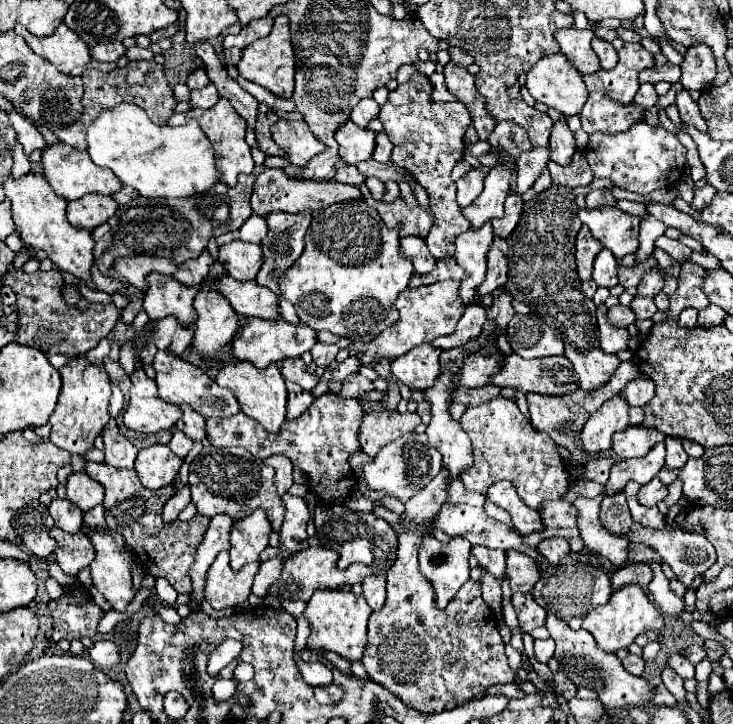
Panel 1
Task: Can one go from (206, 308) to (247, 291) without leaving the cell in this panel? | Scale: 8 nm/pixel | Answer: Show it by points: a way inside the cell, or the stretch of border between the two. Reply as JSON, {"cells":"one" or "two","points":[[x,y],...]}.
{"cells":"two","points":[[228,275],[216,280],[211,285],[211,289],[223,294],[233,307],[233,310],[240,315]]}

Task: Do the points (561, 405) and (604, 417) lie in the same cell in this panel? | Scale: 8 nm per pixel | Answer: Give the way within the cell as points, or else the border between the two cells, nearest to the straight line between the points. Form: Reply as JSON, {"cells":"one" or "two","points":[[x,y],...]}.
{"cells":"two","points":[[590,457],[580,449],[580,431],[591,417],[591,414],[596,412],[603,402],[616,396]]}

